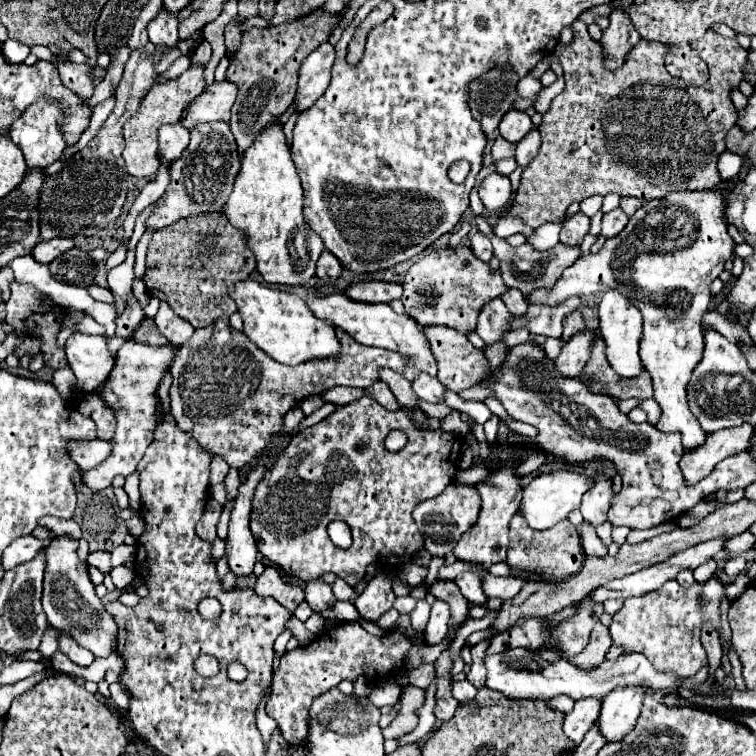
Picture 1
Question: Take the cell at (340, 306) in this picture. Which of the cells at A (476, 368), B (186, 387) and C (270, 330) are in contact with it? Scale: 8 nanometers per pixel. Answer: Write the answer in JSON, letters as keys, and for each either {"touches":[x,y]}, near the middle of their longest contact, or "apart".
{"A":{"touches":[431,350]},"B":{"touches":[374,346]},"C":{"touches":[317,317]}}

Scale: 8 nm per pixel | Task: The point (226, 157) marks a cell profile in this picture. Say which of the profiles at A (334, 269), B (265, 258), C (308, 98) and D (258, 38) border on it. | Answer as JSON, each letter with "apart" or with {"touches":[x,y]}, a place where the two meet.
{"A":"apart","B":{"touches":[233,184]},"C":"apart","D":{"touches":[234,140]}}

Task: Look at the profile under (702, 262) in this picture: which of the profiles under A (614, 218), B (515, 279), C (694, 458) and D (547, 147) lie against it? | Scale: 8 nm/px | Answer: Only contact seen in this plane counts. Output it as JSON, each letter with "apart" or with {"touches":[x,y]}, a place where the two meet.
{"A":{"touches":[620,230]},"B":{"touches":[556,280]},"C":{"touches":[698,447]},"D":{"touches":[679,191]}}

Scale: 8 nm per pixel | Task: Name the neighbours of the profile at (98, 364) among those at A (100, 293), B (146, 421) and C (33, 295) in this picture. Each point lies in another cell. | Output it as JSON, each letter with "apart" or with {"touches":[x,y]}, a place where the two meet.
{"A":"apart","B":{"touches":[110,368]},"C":{"touches":[65,355]}}

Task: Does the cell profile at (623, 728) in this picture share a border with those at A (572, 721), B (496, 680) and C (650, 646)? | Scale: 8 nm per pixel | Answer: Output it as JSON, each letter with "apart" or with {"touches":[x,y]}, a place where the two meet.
{"A":{"touches":[599,711]},"B":{"touches":[625,687]},"C":"apart"}

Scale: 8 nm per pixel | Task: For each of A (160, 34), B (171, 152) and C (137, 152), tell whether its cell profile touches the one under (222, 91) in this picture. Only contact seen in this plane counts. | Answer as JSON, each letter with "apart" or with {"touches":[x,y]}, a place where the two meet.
{"A":"apart","B":{"touches":[184,127]},"C":{"touches":[189,103]}}

